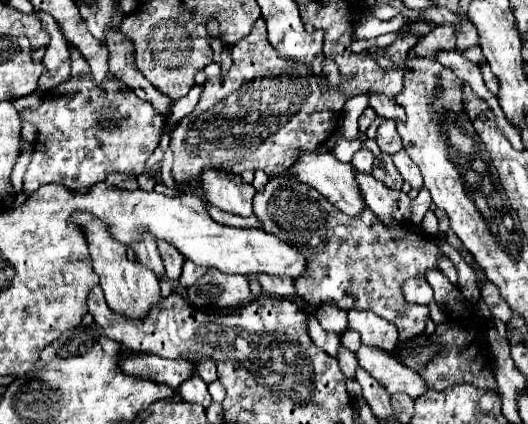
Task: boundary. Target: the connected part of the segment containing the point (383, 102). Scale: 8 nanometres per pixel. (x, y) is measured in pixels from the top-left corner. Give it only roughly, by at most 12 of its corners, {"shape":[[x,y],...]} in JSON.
{"shape":[[369,93],[369,105],[385,119],[403,119],[403,107],[383,93]]}

